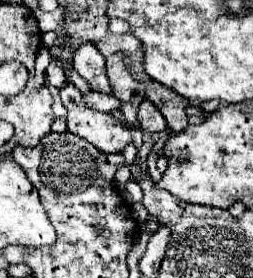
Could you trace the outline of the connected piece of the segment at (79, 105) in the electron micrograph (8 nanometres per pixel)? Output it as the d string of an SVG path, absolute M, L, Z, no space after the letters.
M73 84L61 88L61 100L67 108L67 132L87 140L103 154L119 154L131 144L131 132L107 112L87 108Z

